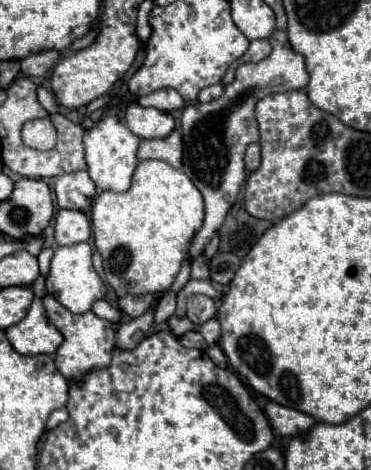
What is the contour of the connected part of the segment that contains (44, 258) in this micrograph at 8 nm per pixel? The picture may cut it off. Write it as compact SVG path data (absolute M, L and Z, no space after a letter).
M44 248L44 250L42 250L40 254L38 254L38 262L40 262L40 272L42 272L42 276L44 276L44 278L48 276L52 254L54 254L54 250L52 250L52 248Z

